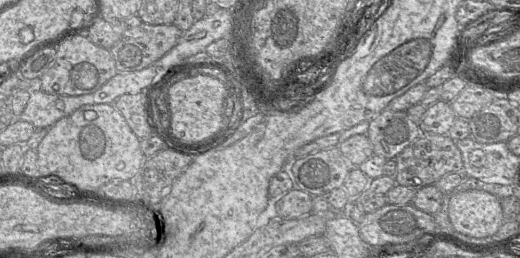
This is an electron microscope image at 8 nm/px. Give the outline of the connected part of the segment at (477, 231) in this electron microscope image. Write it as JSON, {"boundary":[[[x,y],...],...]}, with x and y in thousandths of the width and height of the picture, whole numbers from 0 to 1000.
{"boundary":[[[931,736],[873,744],[862,791],[869,884],[894,915],[935,922],[965,872],[967,818],[956,760]]]}

